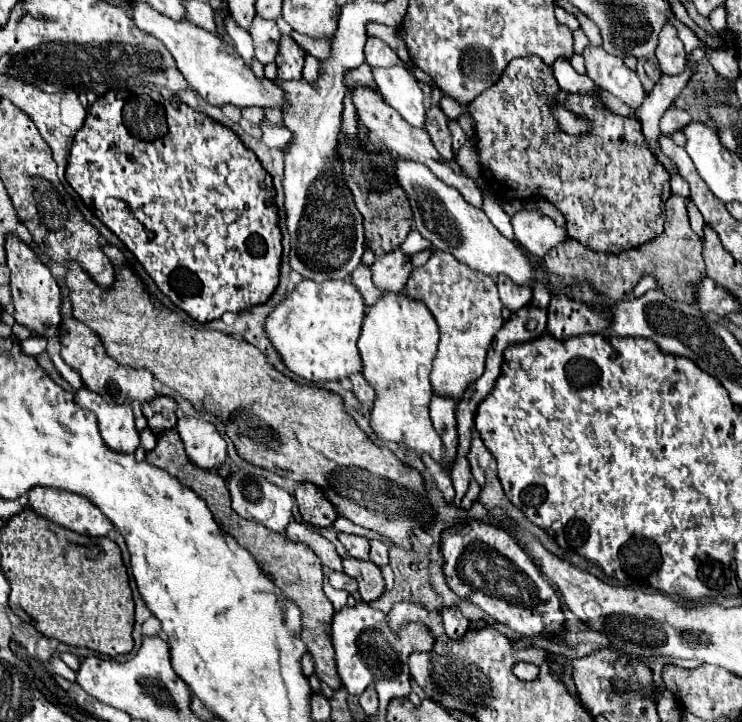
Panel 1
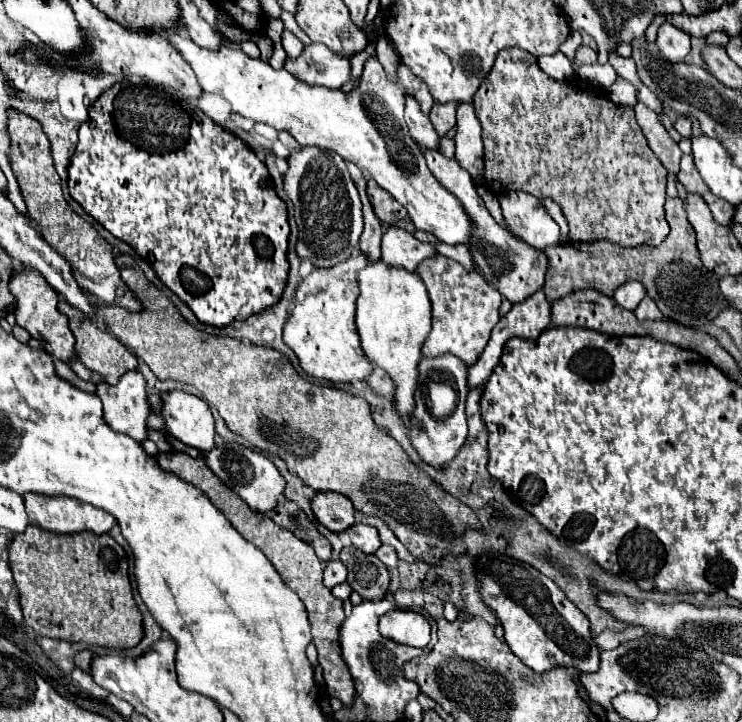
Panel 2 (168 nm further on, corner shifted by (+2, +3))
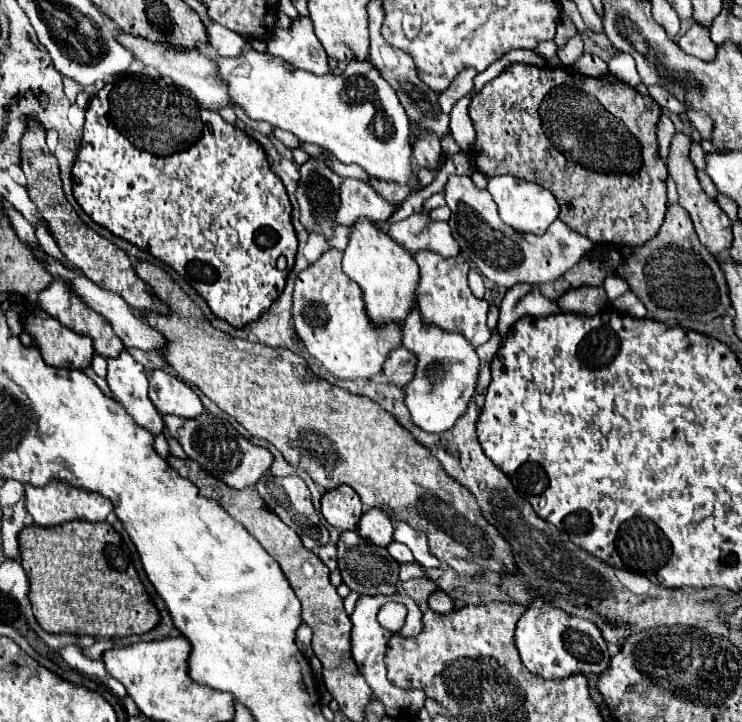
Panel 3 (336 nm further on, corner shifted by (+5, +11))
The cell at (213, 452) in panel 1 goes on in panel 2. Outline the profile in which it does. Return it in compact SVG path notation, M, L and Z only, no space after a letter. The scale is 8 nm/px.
M180 390L164 394L162 416L168 432L186 446L202 452L208 452L216 446L214 416L202 398Z

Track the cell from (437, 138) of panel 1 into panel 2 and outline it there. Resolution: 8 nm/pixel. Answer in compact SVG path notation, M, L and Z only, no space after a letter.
M456 104L432 106L432 110L430 110L430 120L432 120L438 136L444 138L444 136L448 134L448 130L452 130L454 124L456 124Z

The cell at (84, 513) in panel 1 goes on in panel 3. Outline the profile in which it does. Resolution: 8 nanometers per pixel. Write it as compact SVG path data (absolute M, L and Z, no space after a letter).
M51 480L43 488L29 486L29 488L25 488L25 496L27 496L27 512L33 516L35 524L39 524L39 526L57 526L57 524L77 520L77 518L83 518L89 522L103 522L107 518L107 514L113 512L111 500L105 498L103 494L71 486L63 480Z

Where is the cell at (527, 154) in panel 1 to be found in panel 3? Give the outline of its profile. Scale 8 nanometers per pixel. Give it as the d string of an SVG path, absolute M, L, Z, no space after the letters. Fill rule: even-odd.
M515 62L473 96L469 118L477 132L471 156L475 168L483 176L491 178L499 174L511 174L551 190L561 206L559 220L595 244L641 246L657 236L667 212L669 174L659 156L655 134L657 122L661 118L661 106L651 96L637 92L635 88L617 80L613 74L589 78L571 66L539 68L533 64ZM543 100L551 100L547 106L549 120L541 120L539 114ZM597 170L625 170L625 174L605 174Z

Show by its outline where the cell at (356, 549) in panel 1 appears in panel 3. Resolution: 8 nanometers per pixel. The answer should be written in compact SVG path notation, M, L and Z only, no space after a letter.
M371 508L371 510L367 510L367 512L361 516L361 522L359 522L357 532L359 532L365 540L373 542L375 546L387 548L387 546L393 542L393 532L395 532L395 528L393 528L393 520L389 518L387 512L383 512L383 510L379 510L379 508Z

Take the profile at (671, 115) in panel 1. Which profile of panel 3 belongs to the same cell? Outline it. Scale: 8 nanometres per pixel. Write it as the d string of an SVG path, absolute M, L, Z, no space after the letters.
M689 110L687 114L689 122L699 130L699 134L705 138L705 140L711 140L711 132L713 132L713 120L705 114L705 112L695 112L695 110Z

